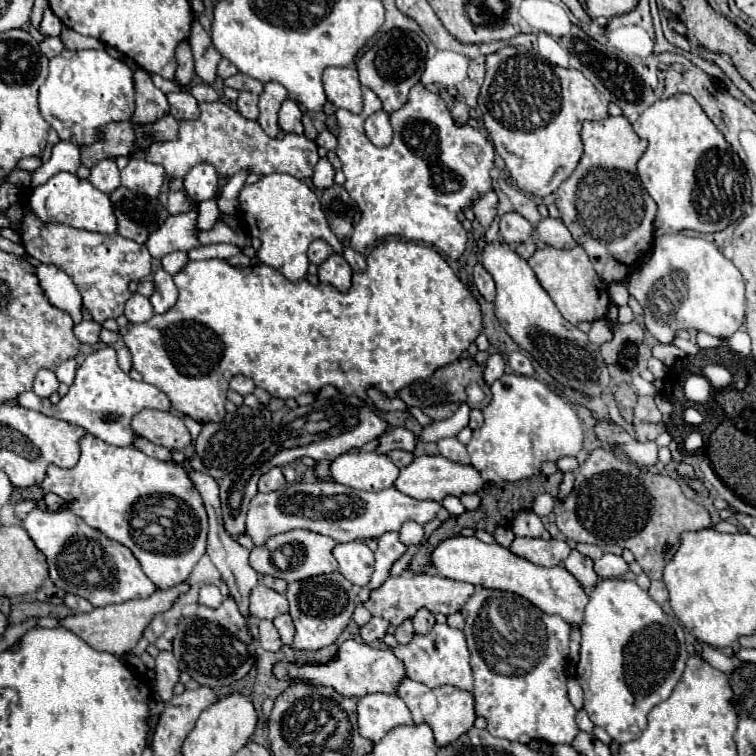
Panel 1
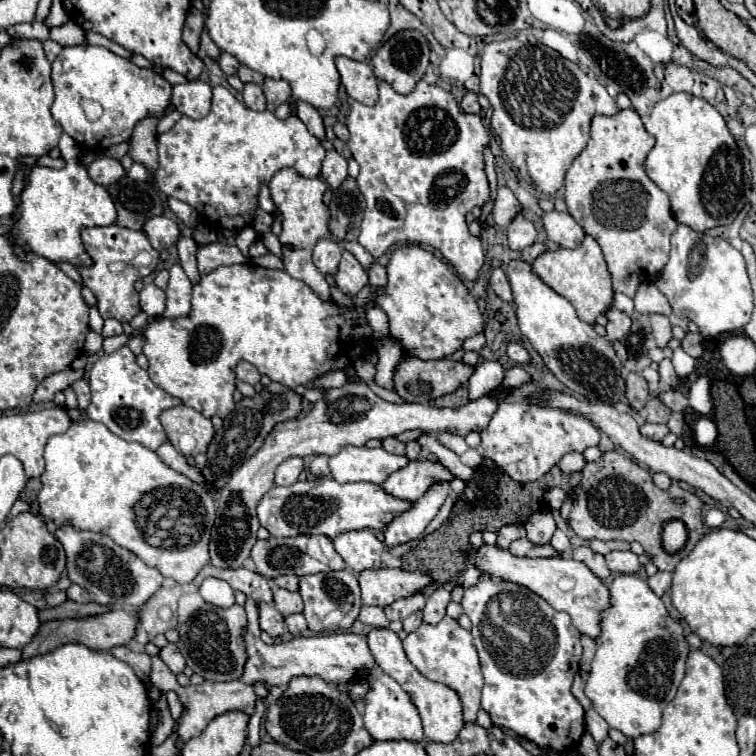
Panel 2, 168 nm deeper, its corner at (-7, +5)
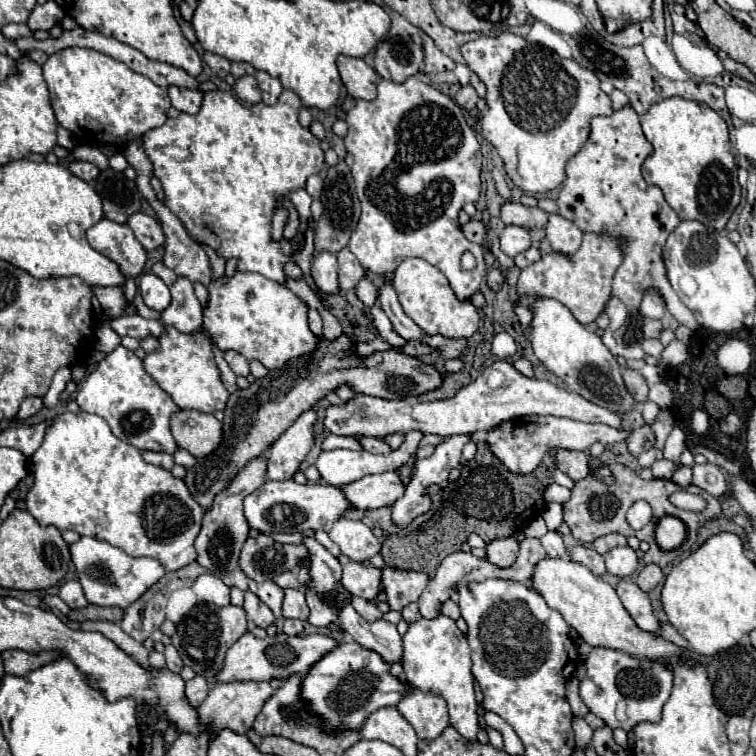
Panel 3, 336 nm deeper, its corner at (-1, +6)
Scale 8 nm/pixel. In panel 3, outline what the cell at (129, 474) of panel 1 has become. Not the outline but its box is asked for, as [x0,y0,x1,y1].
[26,411,204,571]

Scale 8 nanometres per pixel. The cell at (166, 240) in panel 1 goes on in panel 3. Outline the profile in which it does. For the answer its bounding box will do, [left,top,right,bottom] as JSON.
[128,213,164,249]

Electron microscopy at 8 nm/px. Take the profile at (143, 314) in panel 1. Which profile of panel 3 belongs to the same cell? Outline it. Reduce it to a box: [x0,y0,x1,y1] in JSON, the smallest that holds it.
[140,273,170,311]

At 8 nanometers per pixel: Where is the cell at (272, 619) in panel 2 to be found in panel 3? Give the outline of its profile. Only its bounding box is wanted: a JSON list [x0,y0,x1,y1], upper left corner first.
[244,591,274,627]

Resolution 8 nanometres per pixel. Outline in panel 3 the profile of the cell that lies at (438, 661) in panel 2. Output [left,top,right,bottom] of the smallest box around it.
[404,615,478,741]

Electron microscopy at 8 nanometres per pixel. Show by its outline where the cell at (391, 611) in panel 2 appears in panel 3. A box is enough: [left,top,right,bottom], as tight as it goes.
[370,555,430,611]

